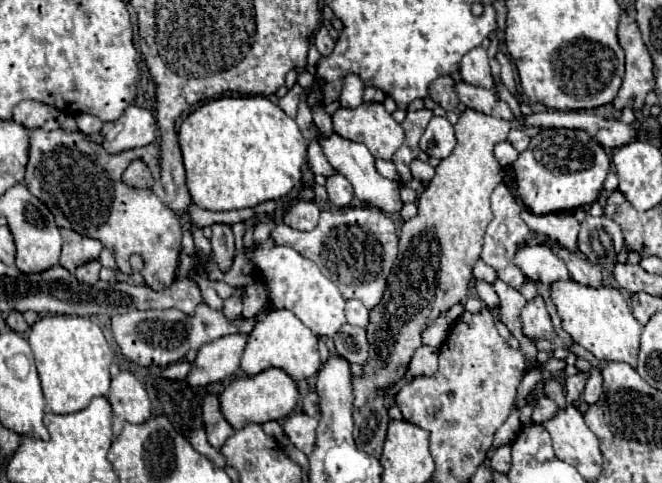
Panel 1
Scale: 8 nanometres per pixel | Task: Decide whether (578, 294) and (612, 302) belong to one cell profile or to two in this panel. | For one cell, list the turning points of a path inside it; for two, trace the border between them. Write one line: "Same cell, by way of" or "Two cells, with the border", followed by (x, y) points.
Same cell, by way of (595, 304)

